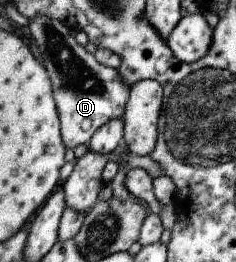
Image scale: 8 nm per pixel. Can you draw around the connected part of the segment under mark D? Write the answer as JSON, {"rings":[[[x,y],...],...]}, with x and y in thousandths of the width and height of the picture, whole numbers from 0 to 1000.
{"rings":[[[178,61],[144,69],[119,107],[216,305],[267,550],[305,569],[339,550],[373,557],[390,515],[449,462],[521,443],[555,328],[513,302],[496,260],[419,240],[403,210],[297,130],[271,88]]]}

